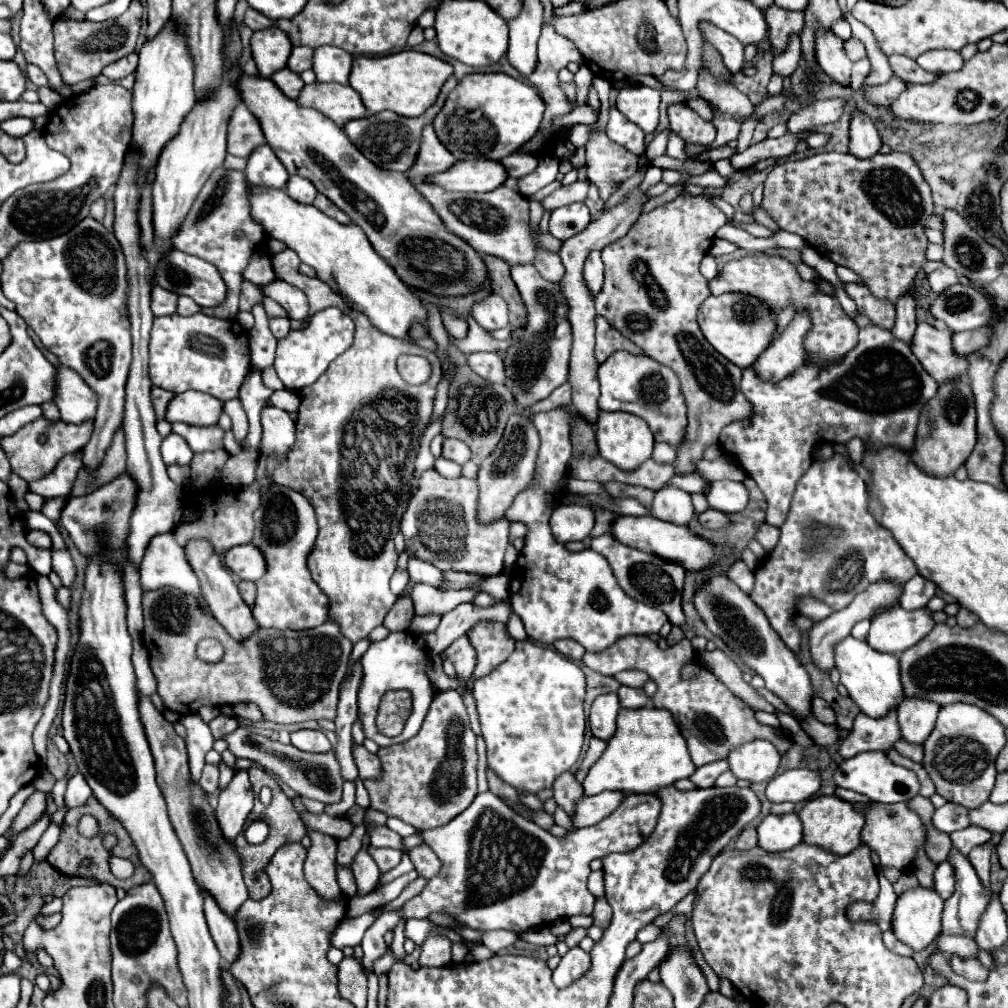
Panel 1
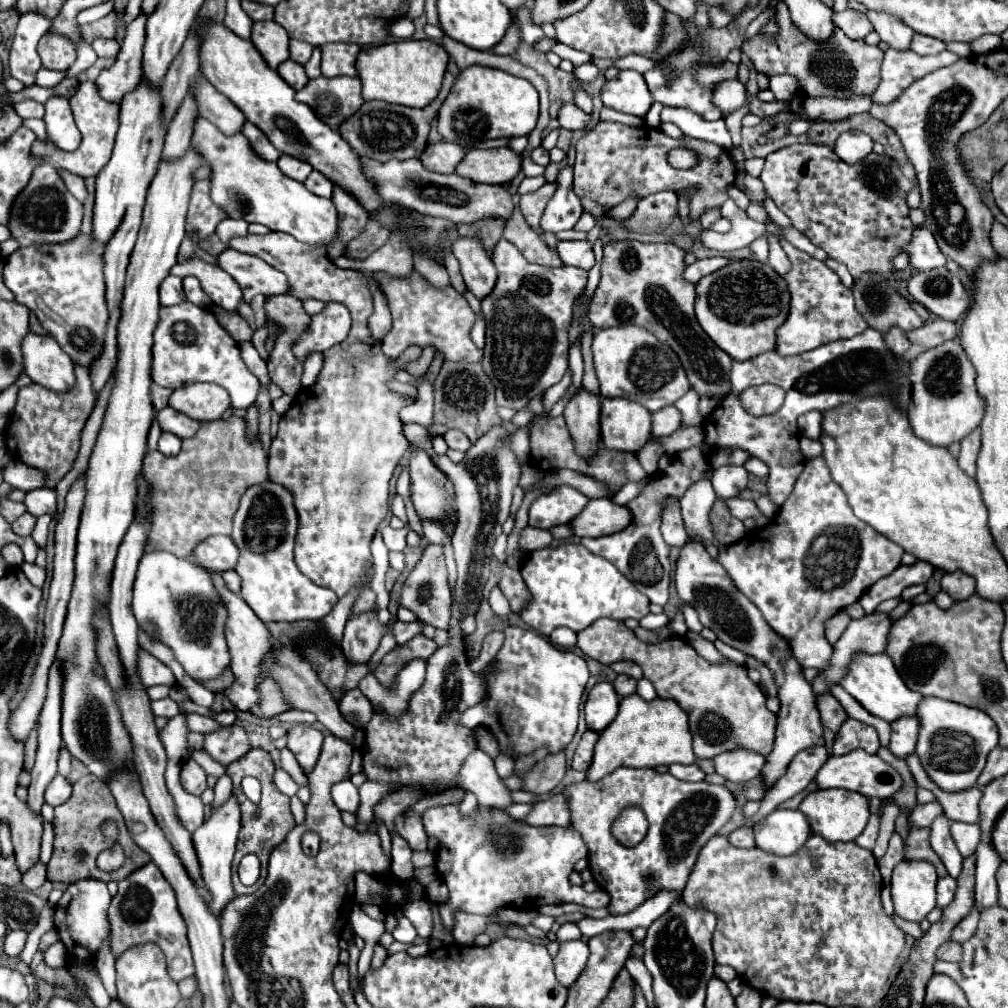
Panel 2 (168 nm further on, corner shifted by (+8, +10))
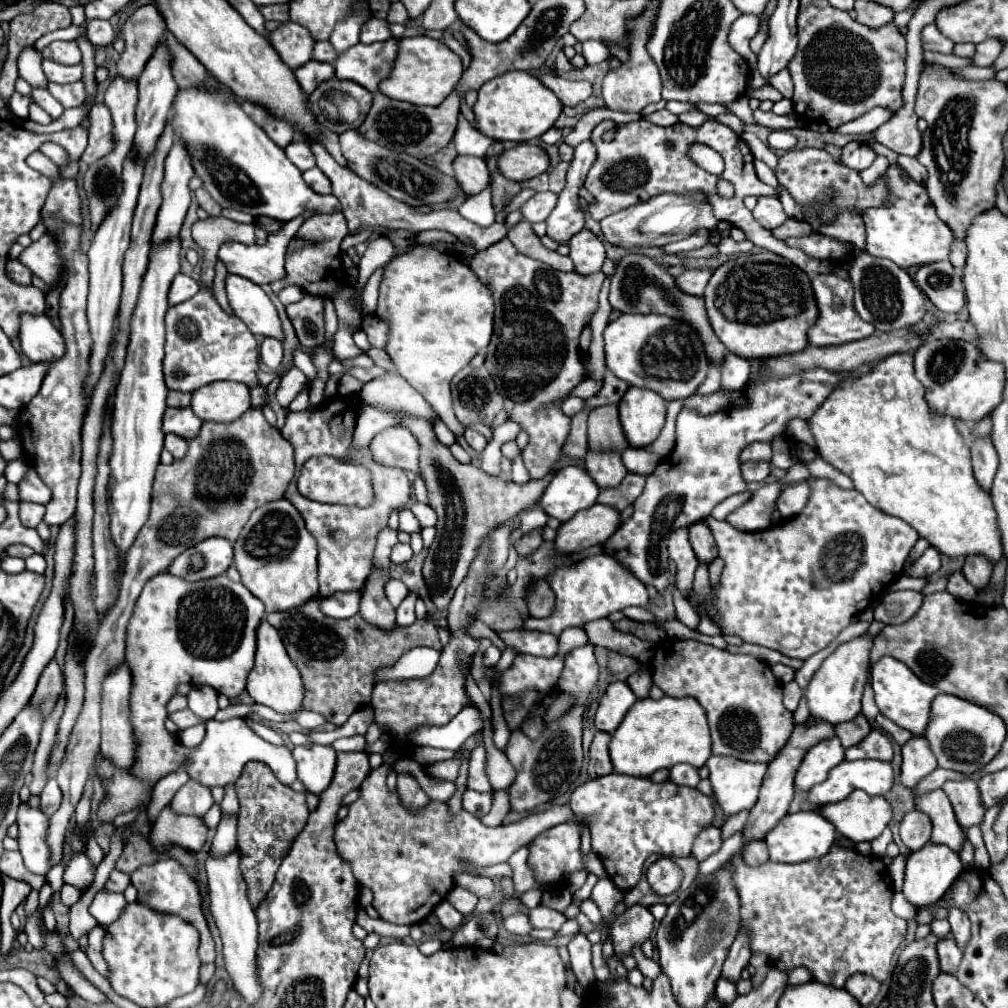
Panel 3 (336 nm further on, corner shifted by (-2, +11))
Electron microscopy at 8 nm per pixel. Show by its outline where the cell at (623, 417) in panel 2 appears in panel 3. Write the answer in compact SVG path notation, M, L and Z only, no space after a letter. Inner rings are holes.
M630 387L618 405L624 433L632 447L650 445L662 431L666 401L650 389Z

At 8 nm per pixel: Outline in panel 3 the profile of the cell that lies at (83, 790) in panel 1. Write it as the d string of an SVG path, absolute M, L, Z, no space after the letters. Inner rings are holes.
M52 777L52 779L48 779L44 791L40 793L40 809L42 809L42 813L46 813L50 817L54 811L58 811L60 801L62 801L62 793L58 789L58 783Z

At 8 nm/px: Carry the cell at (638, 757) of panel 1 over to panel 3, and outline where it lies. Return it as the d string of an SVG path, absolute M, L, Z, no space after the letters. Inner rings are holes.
M648 697L638 699L630 707L630 713L626 713L622 725L612 733L610 757L616 773L650 777L658 769L670 769L678 763L688 763L700 769L712 755L710 745L706 711L694 697L662 697L658 701Z

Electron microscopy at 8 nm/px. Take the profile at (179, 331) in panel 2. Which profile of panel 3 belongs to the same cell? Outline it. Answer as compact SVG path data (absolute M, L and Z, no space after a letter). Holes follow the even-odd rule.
M210 289L200 291L188 301L174 305L166 313L166 357L164 357L164 381L170 391L192 393L212 381L228 379L240 381L248 387L258 385L258 344L244 321L236 315L228 315L218 305Z

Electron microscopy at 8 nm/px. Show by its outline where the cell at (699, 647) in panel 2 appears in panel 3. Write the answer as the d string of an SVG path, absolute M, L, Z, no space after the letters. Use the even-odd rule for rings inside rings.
M675 587L673 591L673 603L674 607L676 607L676 617L678 617L678 621L682 621L686 627L694 629L694 627L698 625L698 619L700 619L700 617L694 615L690 603L686 601L686 597L682 595L677 587Z

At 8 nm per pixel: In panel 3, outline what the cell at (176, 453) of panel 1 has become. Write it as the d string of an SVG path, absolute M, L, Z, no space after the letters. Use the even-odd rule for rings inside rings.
M166 435L164 449L168 449L174 455L174 459L182 459L186 455L186 451L188 451L188 441L178 437L178 435Z

